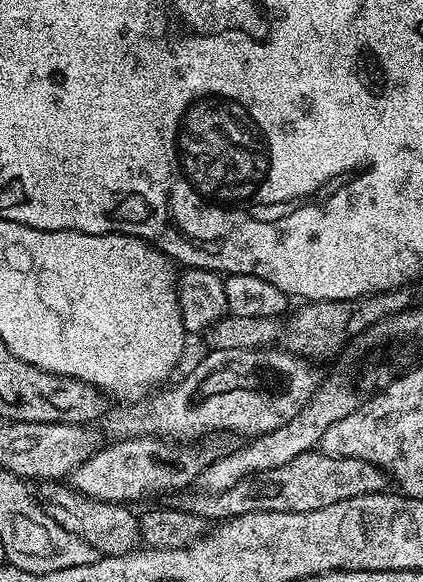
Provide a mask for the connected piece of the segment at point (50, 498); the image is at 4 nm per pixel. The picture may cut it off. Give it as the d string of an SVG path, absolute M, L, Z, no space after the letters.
M43 481L36 490L36 498L43 510L60 528L68 528L80 540L92 544L99 555L130 554L140 546L140 518L129 505L120 502L101 502L78 493L61 481Z

